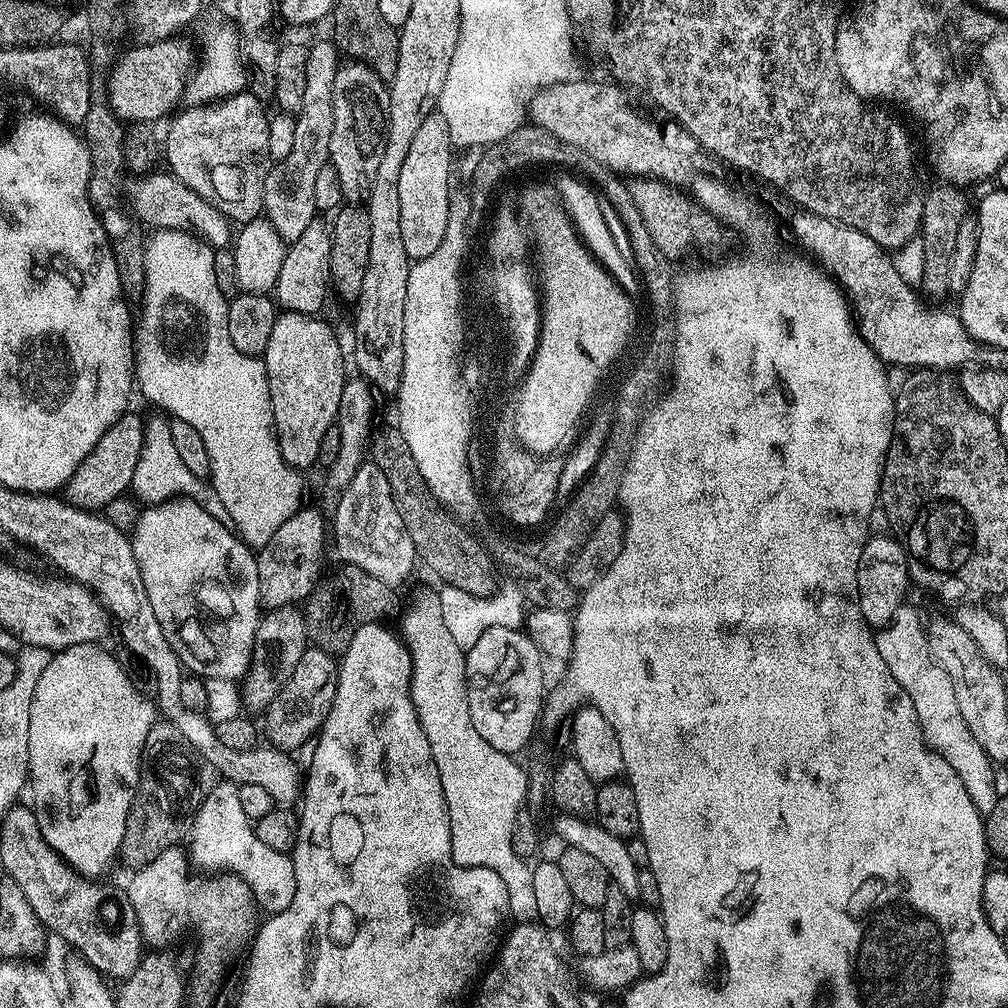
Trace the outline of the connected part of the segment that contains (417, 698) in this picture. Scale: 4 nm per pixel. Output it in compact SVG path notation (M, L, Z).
M437 593L426 594L414 604L414 608L404 620L404 640L412 658L412 678L410 695L418 722L424 727L426 742L430 742L432 757L442 784L442 794L446 798L446 810L452 827L452 857L456 864L464 868L489 868L494 870L502 882L506 882L508 910L520 922L532 922L537 919L536 895L533 891L532 868L525 857L519 856L512 845L512 831L516 821L516 810L525 803L527 794L527 774L525 769L515 764L507 752L494 750L478 730L474 730L474 721L470 718L468 705L468 683L466 682L466 652L454 642L446 622L442 619L441 600Z

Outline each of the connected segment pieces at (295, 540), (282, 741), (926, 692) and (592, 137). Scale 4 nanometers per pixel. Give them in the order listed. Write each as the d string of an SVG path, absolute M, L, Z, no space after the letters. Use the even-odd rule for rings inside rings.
M301 506L274 530L274 538L256 552L260 603L265 609L299 605L316 589L321 579L320 563L324 560L324 528L326 532L326 516L324 520L318 509Z
M309 646L294 666L294 674L280 688L280 693L269 702L263 713L262 728L268 731L271 747L281 750L300 748L311 741L324 725L326 714L334 702L340 670L333 653L315 646Z
M908 602L901 604L900 609L894 614L894 618L890 618L890 622L875 633L874 639L878 646L878 654L882 654L882 658L886 662L886 670L890 670L890 674L894 674L898 686L902 686L902 690L906 690L906 694L910 694L910 702L914 702L914 710L918 710L918 722L922 726L924 740L929 748L942 758L946 758L946 762L950 762L954 774L958 774L958 778L962 778L962 786L966 786L966 794L970 794L974 806L982 814L987 814L993 810L998 797L995 772L997 769L994 767L994 761L982 750L982 746L978 746L978 742L974 742L974 734L970 734L966 722L962 722L962 713L958 710L958 702L954 698L954 686L950 682L946 670L942 670L942 666L937 664L932 656L924 620L920 617L919 610L911 608L910 604Z
M586 78L581 82L557 84L554 88L537 92L535 100L530 105L531 111L534 113L534 120L536 116L535 123L554 138L582 150L590 158L594 158L594 162L601 169L609 168L613 174L619 174L622 168L638 170L638 178L640 178L642 162L644 162L644 170L652 168L654 146L662 146L660 135L666 134L666 129L659 123L651 124L638 109L631 108L627 98L623 96L625 93L622 91L621 85L615 82L607 83L595 84L594 81Z

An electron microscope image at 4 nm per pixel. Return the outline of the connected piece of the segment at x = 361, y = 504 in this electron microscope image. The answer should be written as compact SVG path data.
M371 462L361 464L354 474L352 481L339 493L340 501L336 504L336 517L331 517L330 528L336 531L336 552L341 556L344 564L358 566L358 570L366 570L374 578L386 582L386 586L399 589L400 584L408 580L412 567L417 567L418 557L416 547L406 534L406 526L402 526L402 517L398 514L398 506L394 506L394 498L390 494L390 482L386 482L386 474L378 470L378 466Z

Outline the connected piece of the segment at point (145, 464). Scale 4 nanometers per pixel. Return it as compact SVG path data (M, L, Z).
M164 416L151 418L145 423L142 456L134 470L131 493L135 499L148 506L167 503L175 498L183 498L200 505L212 518L220 524L231 527L233 525L230 512L222 503L222 498L214 490L209 481L202 481L183 465L178 450L175 449L174 438L171 437L171 421Z

